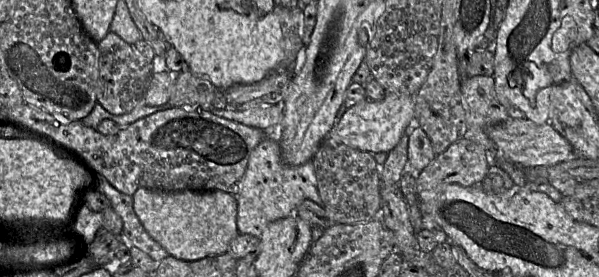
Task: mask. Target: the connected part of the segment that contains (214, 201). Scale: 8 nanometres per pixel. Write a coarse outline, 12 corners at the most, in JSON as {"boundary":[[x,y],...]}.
{"boundary":[[139,188],[133,209],[168,255],[228,252],[237,198]]}

